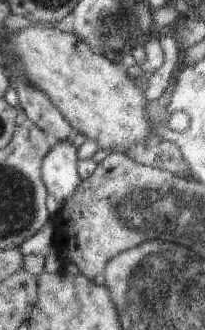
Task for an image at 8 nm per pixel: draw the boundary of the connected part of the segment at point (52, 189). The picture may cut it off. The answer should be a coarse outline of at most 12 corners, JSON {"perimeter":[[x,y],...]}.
{"perimeter":[[72,140],[51,144],[41,178],[54,207],[81,180]]}

